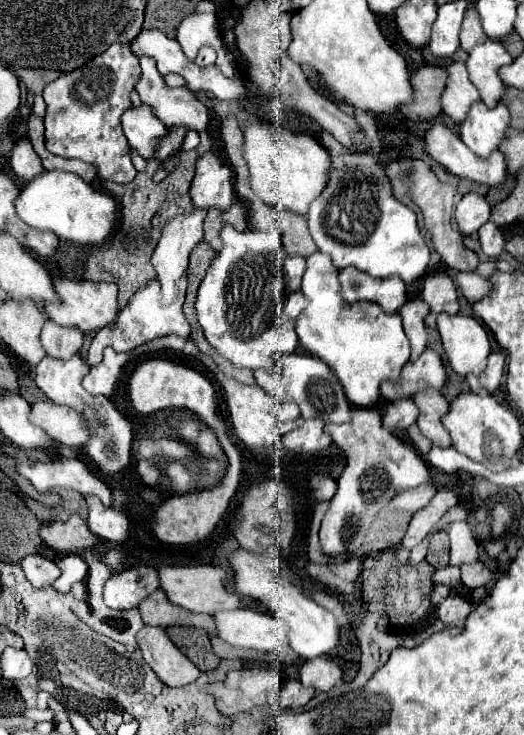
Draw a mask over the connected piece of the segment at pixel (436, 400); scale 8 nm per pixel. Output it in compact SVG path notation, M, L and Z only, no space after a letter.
M427 391L427 395L415 395L415 405L419 407L419 421L417 427L421 429L421 433L435 445L447 449L451 447L451 437L447 433L447 429L443 427L443 417L447 415L447 401L443 399L441 393L437 391Z

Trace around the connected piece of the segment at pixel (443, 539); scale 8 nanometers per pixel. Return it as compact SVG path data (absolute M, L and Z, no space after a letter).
M445 529L431 533L429 551L427 551L425 561L431 563L435 569L443 569L449 565L449 539L447 539Z

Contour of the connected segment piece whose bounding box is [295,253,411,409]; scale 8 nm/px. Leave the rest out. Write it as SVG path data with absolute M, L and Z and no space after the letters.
M313 253L307 259L301 287L307 305L295 323L295 333L301 347L309 355L329 365L329 369L341 381L349 403L369 409L381 397L381 383L399 379L403 365L409 361L409 339L403 331L399 313L387 315L377 303L367 301L347 303L341 297L337 277L339 271L333 267L327 255Z

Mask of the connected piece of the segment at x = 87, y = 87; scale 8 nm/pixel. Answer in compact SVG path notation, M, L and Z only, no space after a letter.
M113 43L107 51L97 55L95 59L91 59L91 63L47 83L47 87L43 91L43 99L47 103L47 115L45 115L45 145L47 145L47 149L55 155L65 157L65 159L79 159L83 163L95 165L97 179L101 179L101 181L129 183L137 171L131 163L127 139L121 131L121 113L127 107L131 107L129 91L135 87L137 77L139 77L139 61L131 53L131 47L123 45L123 43Z

